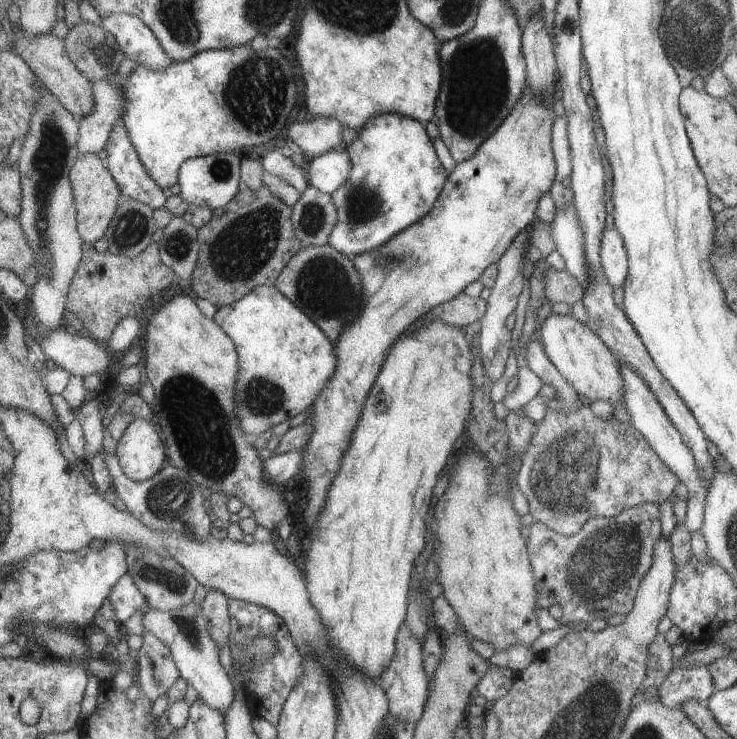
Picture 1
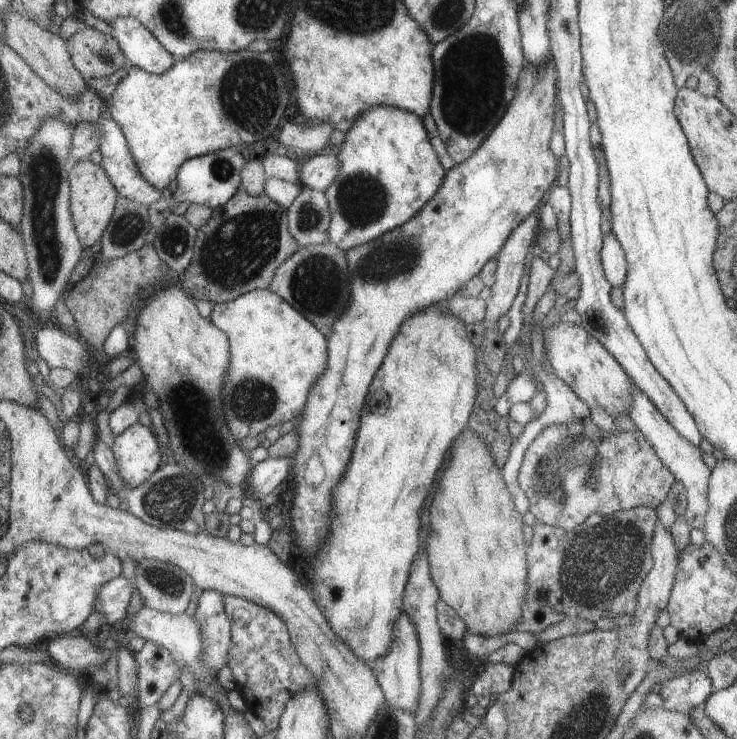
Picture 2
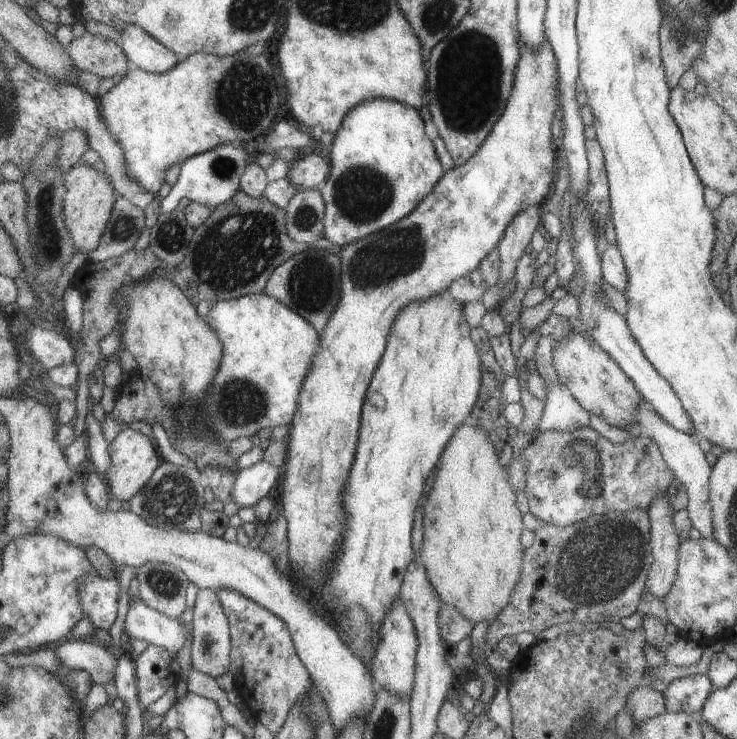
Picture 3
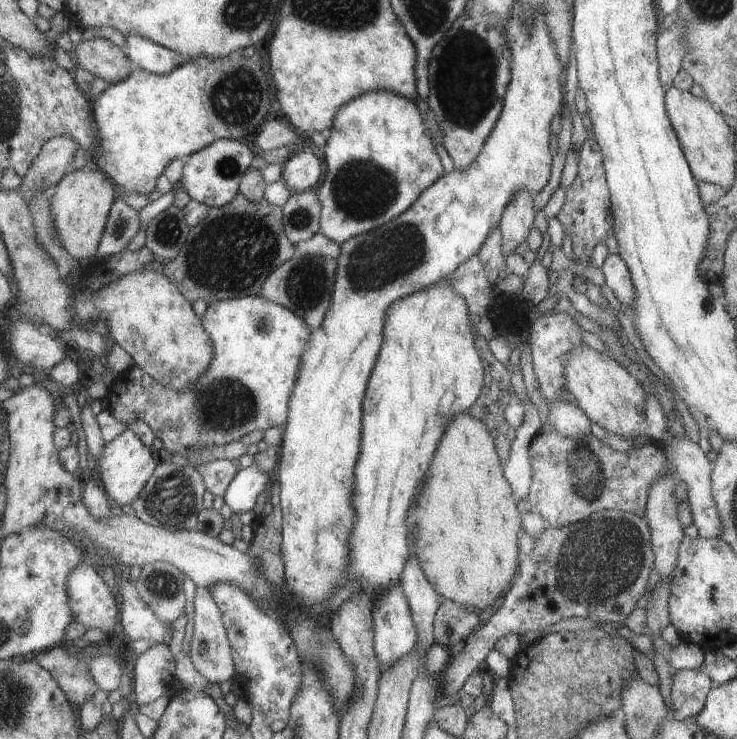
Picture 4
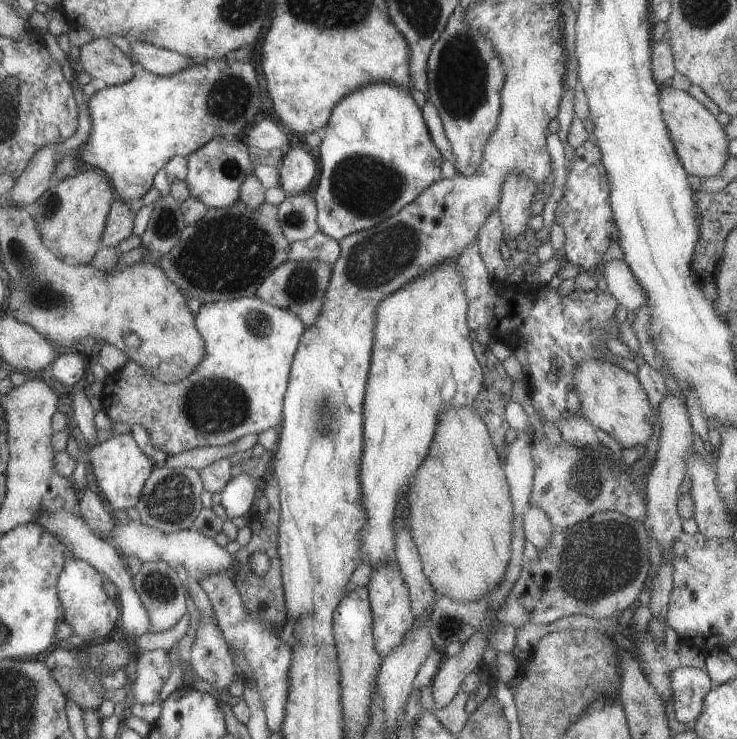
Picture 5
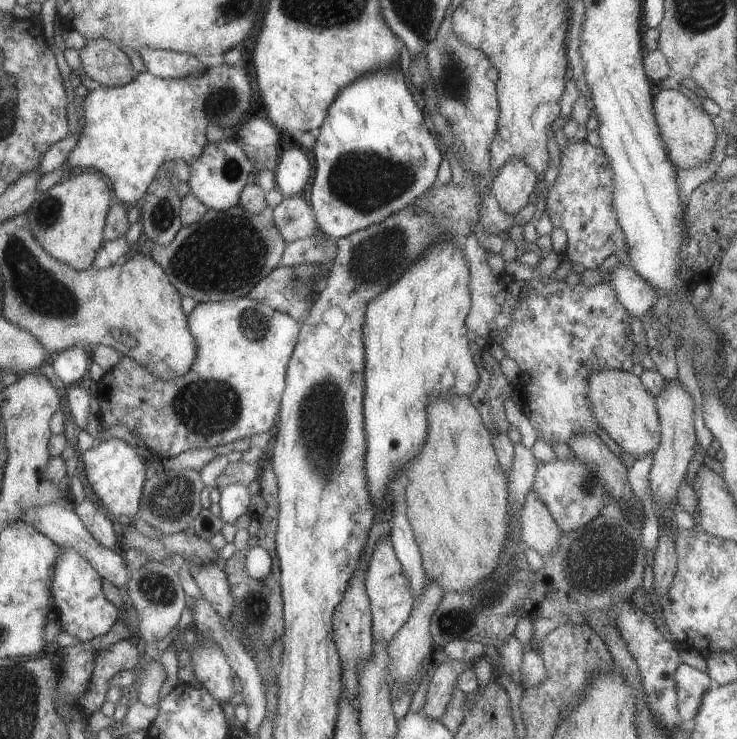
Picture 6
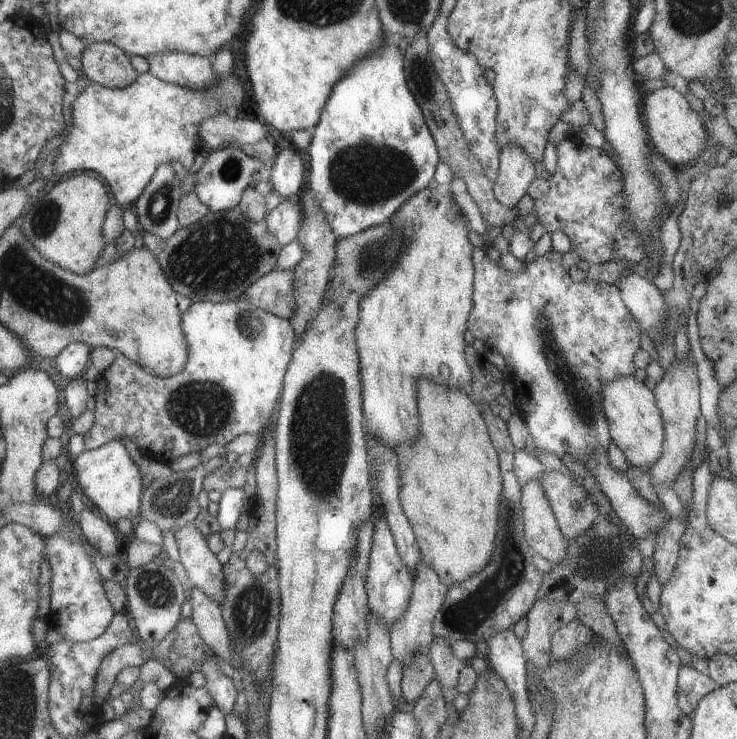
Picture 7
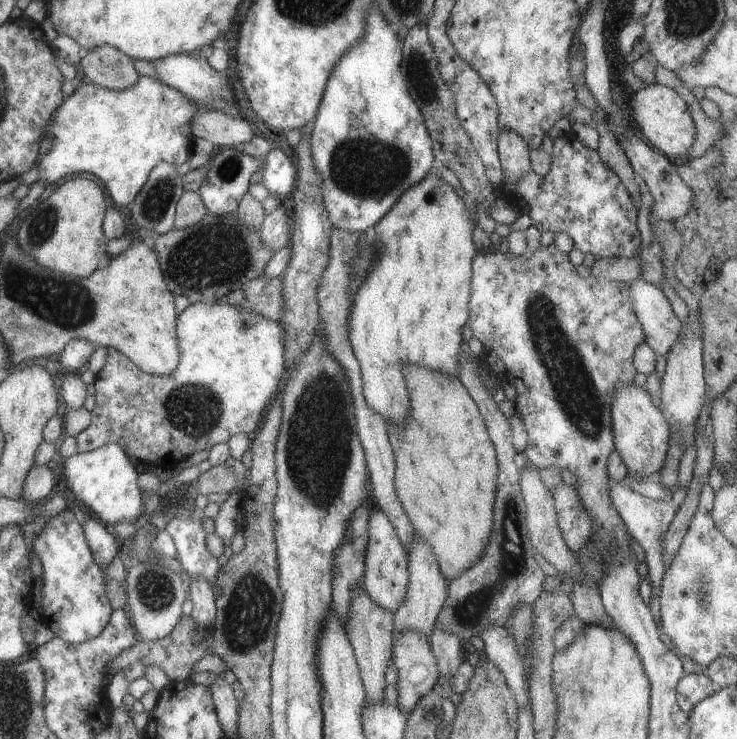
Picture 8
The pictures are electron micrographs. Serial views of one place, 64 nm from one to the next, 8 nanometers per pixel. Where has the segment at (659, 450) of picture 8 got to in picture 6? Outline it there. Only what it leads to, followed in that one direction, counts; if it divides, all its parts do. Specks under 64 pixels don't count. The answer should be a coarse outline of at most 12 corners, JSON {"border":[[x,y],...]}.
{"border":[[591,371],[593,416],[635,460],[660,441],[654,396],[627,371]]}

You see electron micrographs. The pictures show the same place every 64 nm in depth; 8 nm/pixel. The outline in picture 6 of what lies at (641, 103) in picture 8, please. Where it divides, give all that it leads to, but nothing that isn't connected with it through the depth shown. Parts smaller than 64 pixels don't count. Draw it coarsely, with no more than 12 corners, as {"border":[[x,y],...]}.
{"border":[[676,89],[652,96],[660,141],[676,169],[707,158],[717,133]]}

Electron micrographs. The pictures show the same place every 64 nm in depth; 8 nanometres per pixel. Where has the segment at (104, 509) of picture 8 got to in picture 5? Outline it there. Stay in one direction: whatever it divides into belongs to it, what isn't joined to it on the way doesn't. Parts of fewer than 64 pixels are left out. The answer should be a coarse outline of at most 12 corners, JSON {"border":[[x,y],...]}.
{"border":[[130,434],[88,449],[99,494],[133,508],[154,462]]}

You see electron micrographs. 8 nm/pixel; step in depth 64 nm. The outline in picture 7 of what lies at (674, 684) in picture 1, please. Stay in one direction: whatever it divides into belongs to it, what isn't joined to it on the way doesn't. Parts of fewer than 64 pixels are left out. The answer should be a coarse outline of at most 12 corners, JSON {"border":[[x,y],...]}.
{"border":[[681,665],[676,697],[691,716],[699,699],[716,687],[709,675]]}

